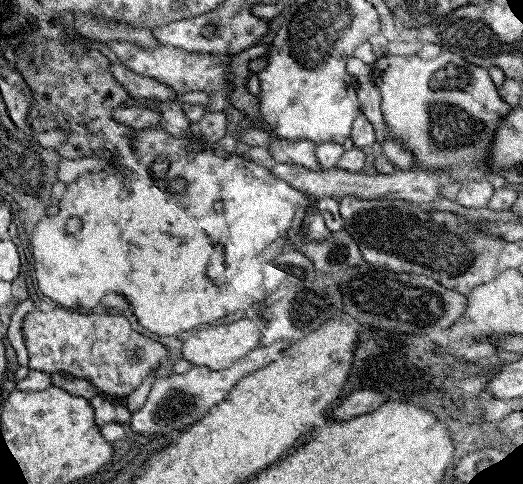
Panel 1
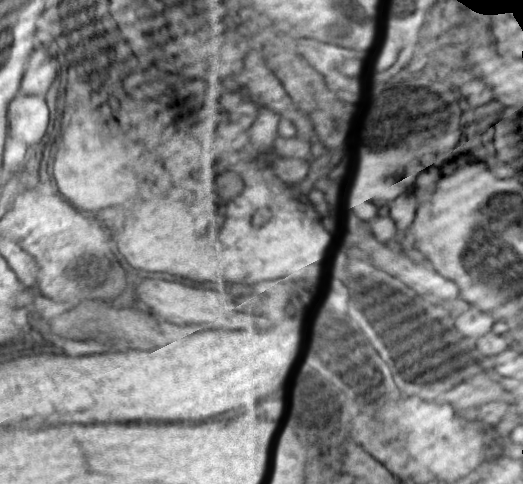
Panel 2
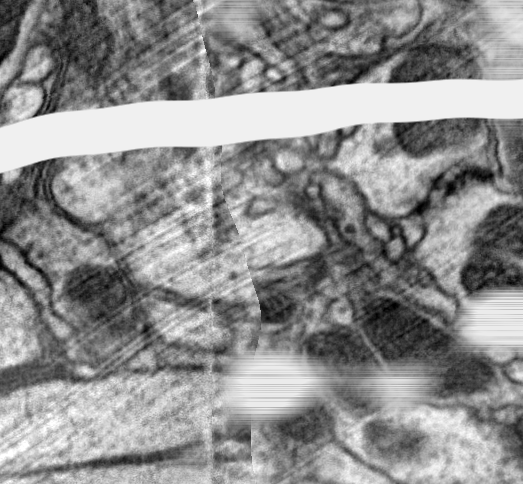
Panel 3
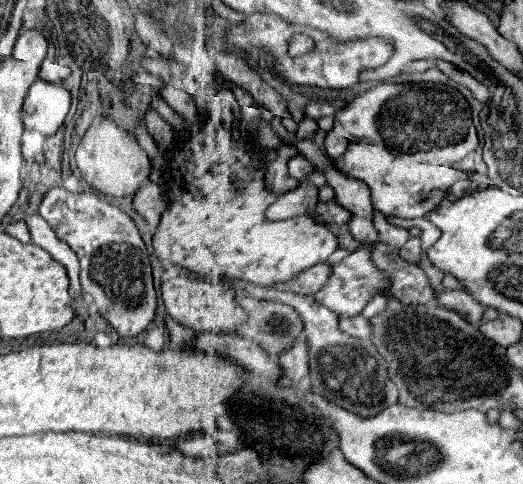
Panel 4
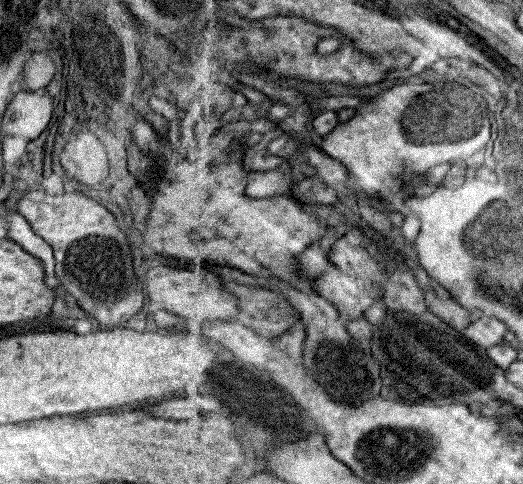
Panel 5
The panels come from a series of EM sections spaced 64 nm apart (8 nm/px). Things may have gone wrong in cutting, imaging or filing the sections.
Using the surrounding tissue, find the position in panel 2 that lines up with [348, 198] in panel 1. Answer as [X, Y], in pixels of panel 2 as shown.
[359, 256]

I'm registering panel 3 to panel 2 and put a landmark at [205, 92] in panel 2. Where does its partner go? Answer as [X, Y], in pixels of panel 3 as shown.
[196, 71]

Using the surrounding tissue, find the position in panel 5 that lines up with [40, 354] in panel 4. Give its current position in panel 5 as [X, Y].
[16, 343]

